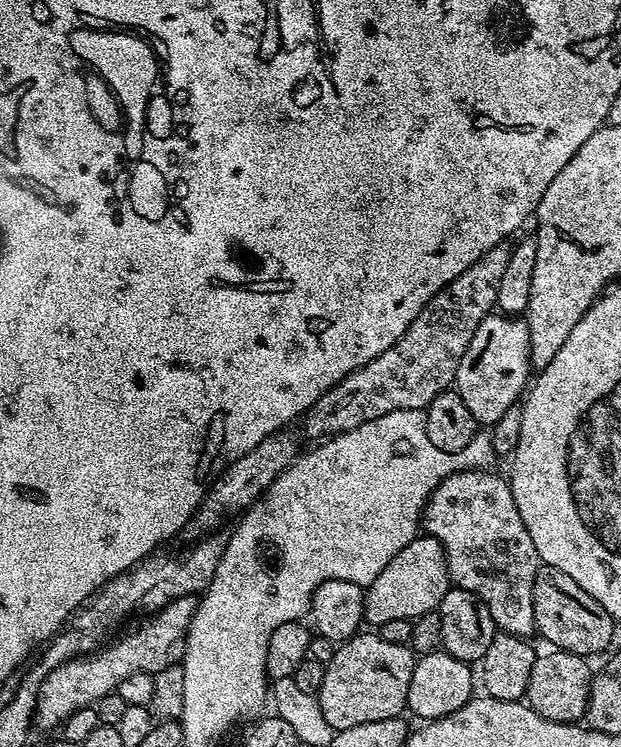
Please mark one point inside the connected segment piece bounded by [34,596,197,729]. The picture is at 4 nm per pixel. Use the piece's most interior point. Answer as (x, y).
(77, 684)

